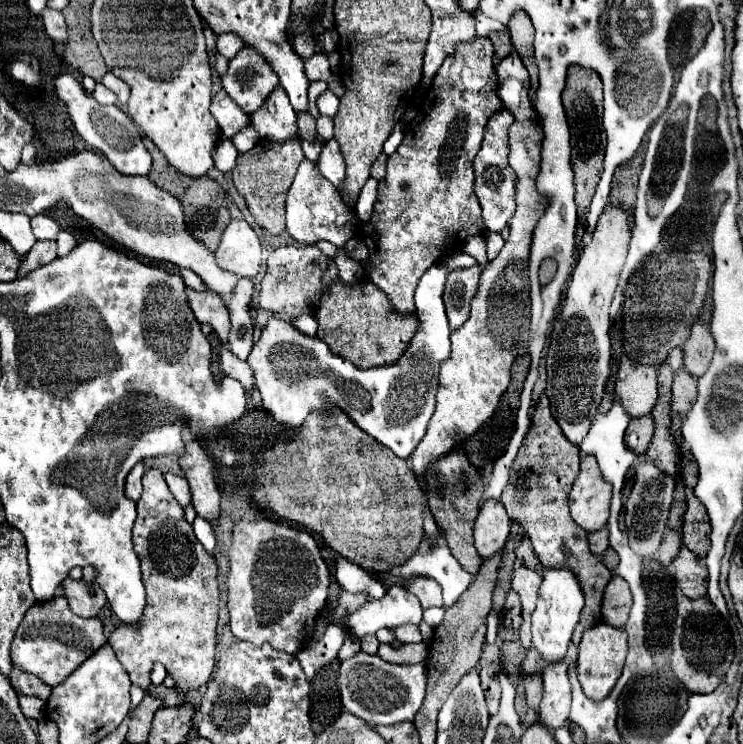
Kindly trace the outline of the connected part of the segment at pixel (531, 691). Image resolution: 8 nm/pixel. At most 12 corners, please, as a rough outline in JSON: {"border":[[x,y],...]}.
{"border":[[532,674],[524,680],[530,708],[542,700],[542,676]]}

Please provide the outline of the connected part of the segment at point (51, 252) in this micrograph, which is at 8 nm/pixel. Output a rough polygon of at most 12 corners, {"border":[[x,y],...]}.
{"border":[[36,242],[20,264],[18,278],[56,258],[56,242]]}

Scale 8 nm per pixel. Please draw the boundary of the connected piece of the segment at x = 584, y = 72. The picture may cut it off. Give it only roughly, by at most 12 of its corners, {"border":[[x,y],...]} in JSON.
{"border":[[570,66],[562,102],[572,132],[578,214],[602,174],[598,72]]}

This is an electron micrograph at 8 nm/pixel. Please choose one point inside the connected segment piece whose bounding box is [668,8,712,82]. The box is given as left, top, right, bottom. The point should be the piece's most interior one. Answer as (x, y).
(691, 27)

